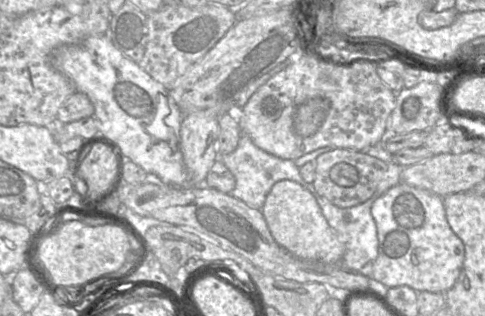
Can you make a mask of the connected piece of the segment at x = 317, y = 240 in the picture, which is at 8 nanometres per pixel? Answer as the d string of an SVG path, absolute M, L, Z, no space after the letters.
M291 180L276 182L261 211L275 241L296 258L325 264L341 262L344 244L329 226L314 195L299 183Z

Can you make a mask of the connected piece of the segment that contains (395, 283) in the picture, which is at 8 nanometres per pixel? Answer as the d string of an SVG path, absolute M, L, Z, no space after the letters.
M400 182L373 203L371 214L378 234L373 279L388 288L408 286L416 292L446 293L453 287L464 263L465 246L447 221L443 197Z

